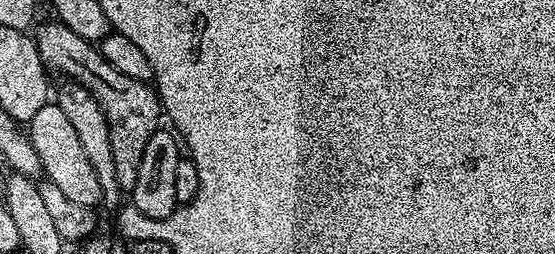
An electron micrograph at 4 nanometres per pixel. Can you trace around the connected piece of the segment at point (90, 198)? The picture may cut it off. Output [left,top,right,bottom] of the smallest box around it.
[26,103,102,207]

